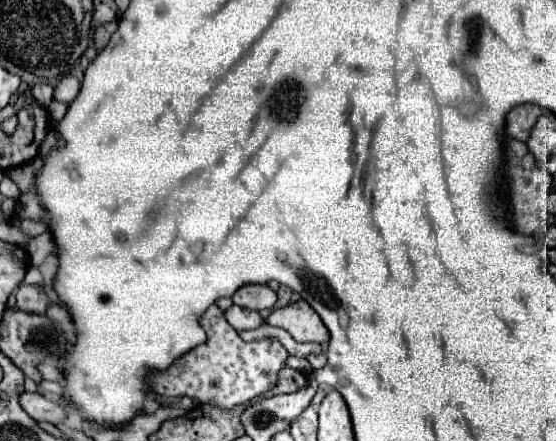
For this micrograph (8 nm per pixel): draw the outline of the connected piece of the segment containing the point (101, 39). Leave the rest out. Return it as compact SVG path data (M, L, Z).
M108 23L108 25L104 25L104 27L98 27L98 31L96 31L96 35L94 35L94 43L96 43L96 49L98 51L102 51L102 47L108 43L108 39L112 37L112 33L116 31L116 23Z

